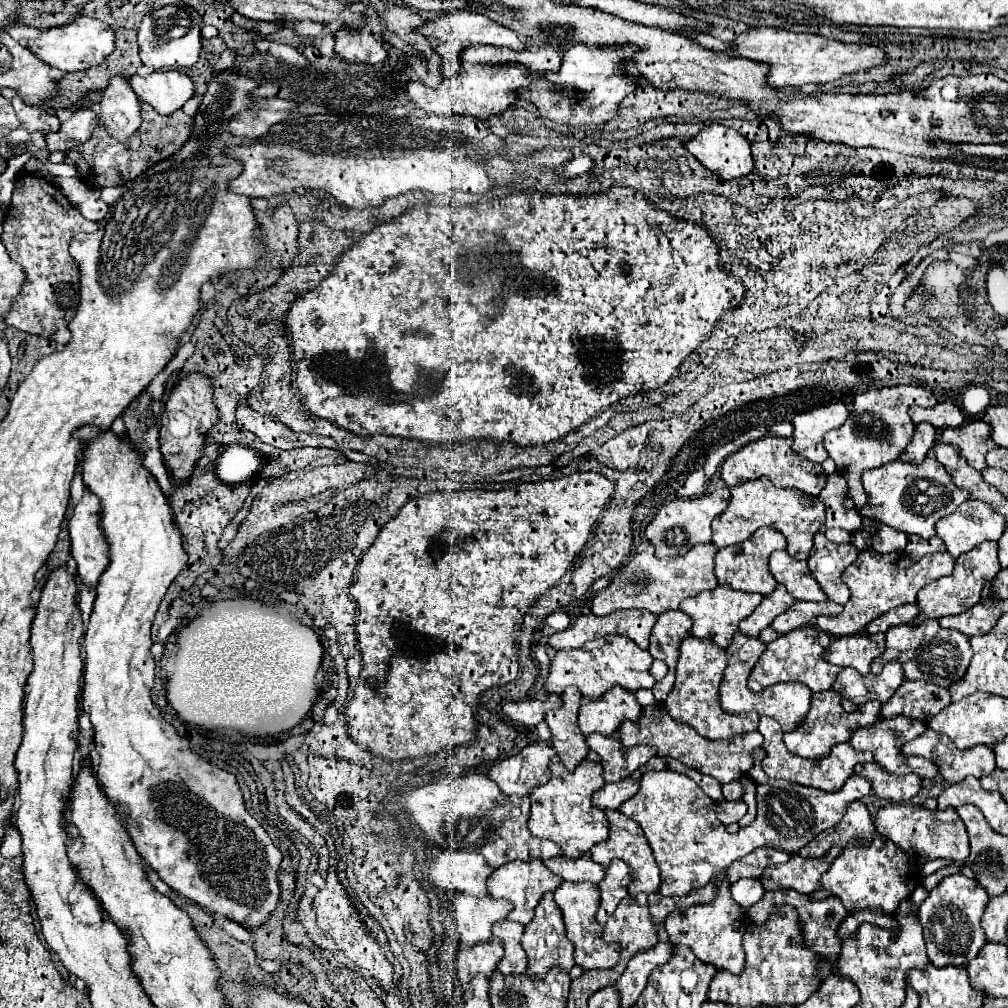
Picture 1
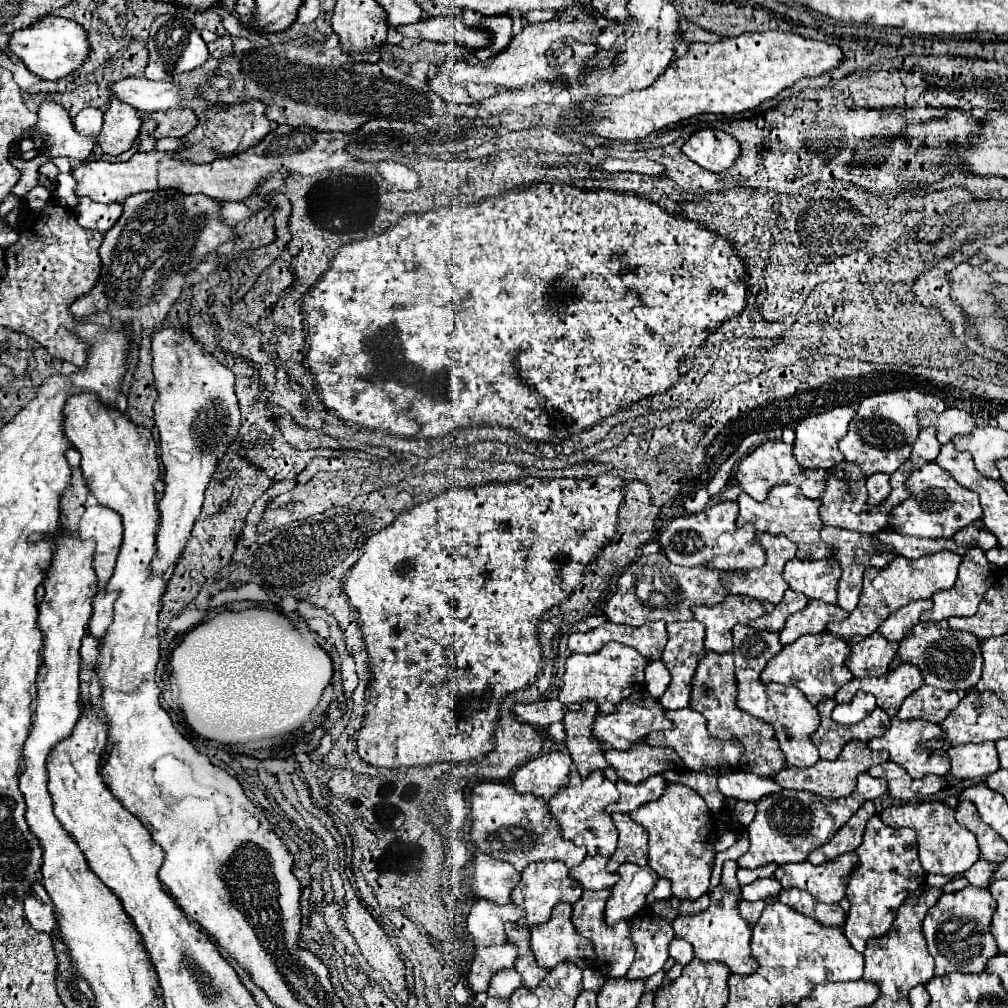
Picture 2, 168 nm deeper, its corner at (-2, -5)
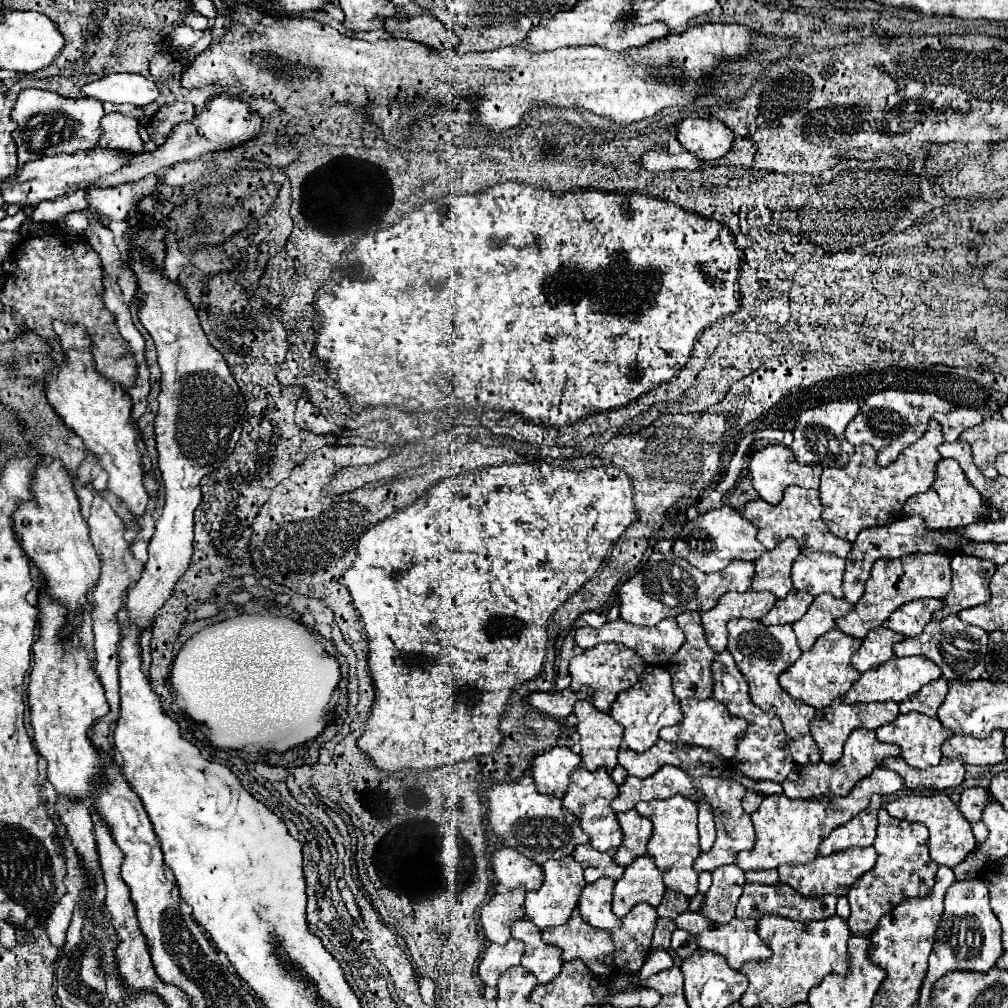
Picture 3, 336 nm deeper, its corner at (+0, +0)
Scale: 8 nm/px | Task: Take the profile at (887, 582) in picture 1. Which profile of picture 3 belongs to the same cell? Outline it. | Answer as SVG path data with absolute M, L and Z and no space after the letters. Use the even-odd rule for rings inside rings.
M928 553L928 555L912 555L902 559L878 559L872 567L870 579L866 581L864 597L854 605L850 613L840 617L836 627L852 637L864 639L866 633L874 627L880 627L900 605L924 599L924 597L944 597L950 589L950 559L942 553Z

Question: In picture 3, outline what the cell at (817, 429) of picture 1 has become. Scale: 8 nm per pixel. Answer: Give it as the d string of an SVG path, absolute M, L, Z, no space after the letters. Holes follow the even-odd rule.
M832 401L804 411L798 417L794 429L794 443L790 447L796 459L804 465L822 465L822 467L836 467L836 469L844 467L854 453L854 445L848 443L844 431L848 423L856 417L856 413L858 413L858 403L854 401Z

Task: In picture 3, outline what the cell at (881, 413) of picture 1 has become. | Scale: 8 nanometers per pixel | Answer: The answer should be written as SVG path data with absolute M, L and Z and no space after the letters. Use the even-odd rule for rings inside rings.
M882 391L866 399L852 425L848 425L846 437L852 445L862 445L862 443L874 445L874 449L878 451L878 463L888 465L898 457L898 453L904 447L918 441L926 433L928 421L934 413L948 413L948 411L950 411L950 403L930 393Z

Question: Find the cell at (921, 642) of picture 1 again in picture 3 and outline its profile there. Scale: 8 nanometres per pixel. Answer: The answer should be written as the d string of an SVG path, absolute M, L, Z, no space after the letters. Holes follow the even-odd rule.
M950 615L944 621L930 621L918 637L906 637L904 641L896 643L894 653L896 657L912 657L912 655L928 657L936 665L940 665L948 681L952 679L970 681L980 679L982 673L986 671L986 655L988 655L986 645L988 645L988 633L984 629L960 621L958 615Z

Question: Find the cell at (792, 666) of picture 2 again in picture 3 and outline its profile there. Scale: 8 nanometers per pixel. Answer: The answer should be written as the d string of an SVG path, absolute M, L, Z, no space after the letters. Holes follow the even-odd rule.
M832 629L816 641L814 649L802 653L800 659L780 675L780 685L786 689L788 695L802 699L804 703L808 703L816 709L824 709L836 697L846 695L848 689L852 687L852 683L860 679L862 673L858 673L850 661L852 655L860 649L860 645L862 645L860 639L854 639L846 633L842 633L840 629Z

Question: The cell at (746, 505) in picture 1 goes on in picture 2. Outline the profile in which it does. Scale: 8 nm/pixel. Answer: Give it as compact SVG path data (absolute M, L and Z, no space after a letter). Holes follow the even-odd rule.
M792 484L774 486L768 492L768 498L764 502L750 498L748 494L740 494L738 504L740 504L740 514L736 520L738 528L742 528L744 524L752 524L756 530L766 530L770 534L784 534L788 540L792 540L798 546L796 558L800 558L800 560L830 558L832 550L818 538L818 530L824 526L822 518L820 518L822 502L820 500L808 500L798 490L798 486L792 486Z

